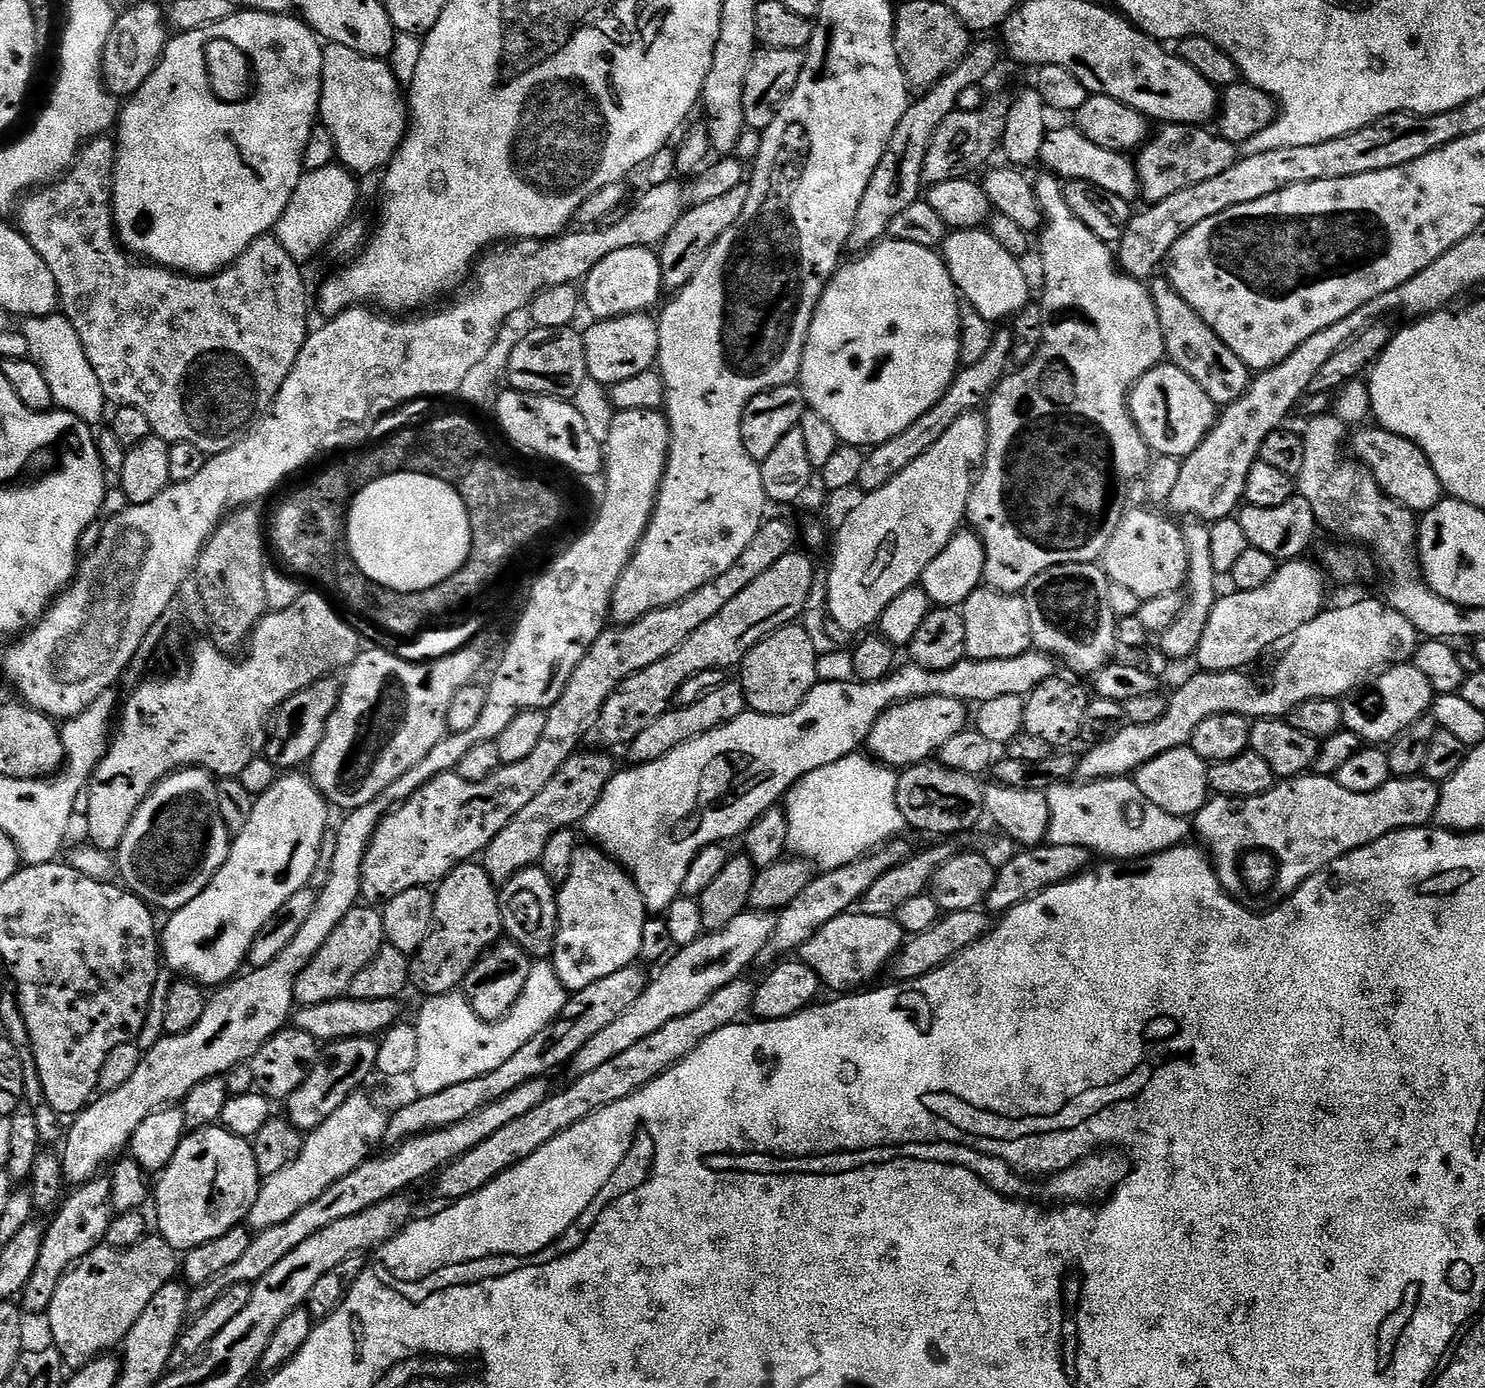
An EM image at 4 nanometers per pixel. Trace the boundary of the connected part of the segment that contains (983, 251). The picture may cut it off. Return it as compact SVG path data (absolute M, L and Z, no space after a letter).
M961 228L945 235L942 245L944 263L956 286L957 293L969 300L989 322L1015 317L1030 301L1030 293L1022 275L1019 259L1007 250L1002 250L998 242L986 230Z

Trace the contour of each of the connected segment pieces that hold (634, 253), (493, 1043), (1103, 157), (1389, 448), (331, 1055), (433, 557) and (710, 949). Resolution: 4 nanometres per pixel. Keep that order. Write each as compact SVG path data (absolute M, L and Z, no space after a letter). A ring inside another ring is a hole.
M630 247L618 250L598 262L582 282L582 302L592 312L595 321L627 316L630 313L649 311L662 296L661 264L659 255L653 250Z
M533 963L530 978L526 978L526 990L522 998L514 1002L510 1014L493 1024L487 1024L466 1002L463 991L447 992L441 996L427 997L414 1017L418 1034L418 1058L414 1061L414 1070L410 1083L421 1096L438 1094L446 1086L458 1086L458 1082L470 1082L470 1078L482 1078L484 1072L498 1070L517 1050L522 1050L534 1034L545 1026L550 1026L562 1014L564 1003L569 998L551 963Z
M1075 127L1051 129L1044 137L1039 161L1057 179L1066 182L1069 180L1090 182L1100 189L1117 194L1128 203L1133 203L1139 197L1140 184L1137 182L1135 163L1125 153L1103 150L1100 146L1094 145Z
M1368 426L1361 427L1361 432L1351 437L1350 452L1359 463L1374 474L1385 496L1398 501L1417 514L1426 513L1434 506L1438 506L1440 501L1445 499L1446 493L1438 474L1434 474L1434 466L1430 466L1430 458L1426 458L1424 451L1414 442L1393 432L1387 432L1384 428L1366 427Z
M366 1036L325 1043L319 1049L316 1061L306 1074L302 1086L298 1086L298 1090L288 1096L286 1119L302 1134L313 1132L318 1126L322 1126L322 1122L326 1122L326 1118L330 1118L330 1114L334 1114L334 1110L342 1106L342 1102L365 1087L368 1075L376 1072L377 1058L378 1043Z
M393 471L380 484L372 484L360 500L352 503L352 541L348 552L362 568L362 575L373 584L395 592L424 592L449 583L472 552L470 518L462 498L451 484L424 473Z
M746 910L717 932L702 934L690 946L679 949L659 969L657 976L653 975L648 981L646 990L622 1018L617 1018L606 1030L600 1031L595 1038L590 1038L578 1054L574 1054L570 1065L571 1075L573 1077L582 1074L590 1074L590 1070L598 1070L598 1066L610 1062L610 1058L615 1058L617 1054L623 1054L630 1050L630 1046L642 1042L642 1038L654 1034L657 1030L662 1030L666 1022L674 1022L674 1018L682 1018L682 1014L690 1014L710 998L722 986L730 982L741 979L744 972L753 963L754 965L760 959L760 952L770 940L770 934L774 934L776 925L776 916L770 912L757 912L755 910ZM665 967L665 968L664 968ZM664 968L664 969L663 969Z

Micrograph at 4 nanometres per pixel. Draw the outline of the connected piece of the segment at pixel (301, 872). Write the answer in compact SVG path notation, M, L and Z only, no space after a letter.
M292 770L287 774L281 775L275 779L273 784L269 786L260 795L255 797L255 804L250 813L249 821L246 826L242 826L242 830L235 833L234 839L231 841L228 849L228 857L226 862L218 870L218 874L214 874L212 881L206 886L206 890L202 890L202 894L198 894L198 898L194 898L194 902L186 902L186 906L182 906L177 912L171 913L167 917L168 920L162 924L162 960L168 968L177 977L185 980L191 980L201 986L223 986L233 979L245 967L248 959L248 951L252 945L252 939L262 930L262 926L266 926L266 922L270 922L270 918L274 918L274 914L278 914L278 910L282 906L286 906L286 902L290 898L294 898L294 894L298 894L298 890L309 887L313 883L312 875L314 874L314 866L318 866L319 850L322 847L323 834L326 831L321 826L320 820L330 820L330 805L318 789L312 785L311 779L307 775L301 774L299 771Z

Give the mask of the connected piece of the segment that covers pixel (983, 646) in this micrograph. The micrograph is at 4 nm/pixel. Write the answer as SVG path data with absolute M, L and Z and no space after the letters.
M981 586L964 600L962 615L966 626L967 659L1014 658L1032 648L1030 614L1026 610L1023 595L995 592L990 587Z

